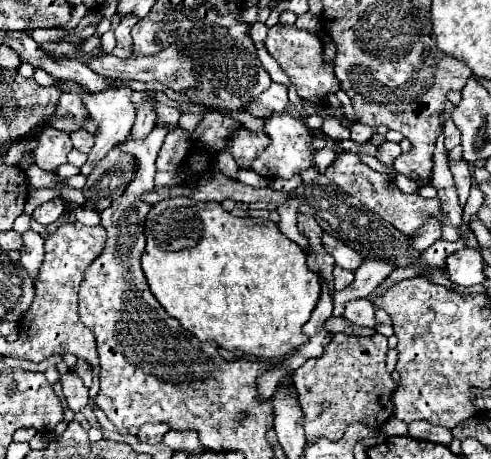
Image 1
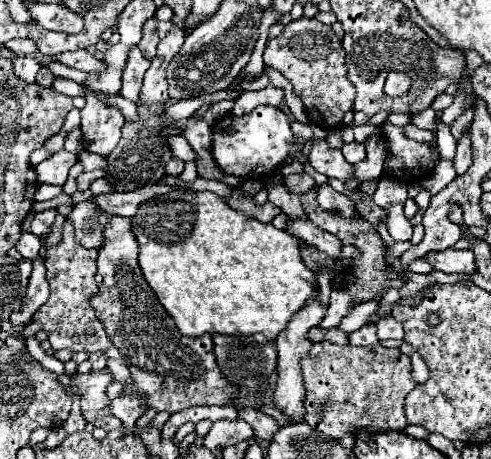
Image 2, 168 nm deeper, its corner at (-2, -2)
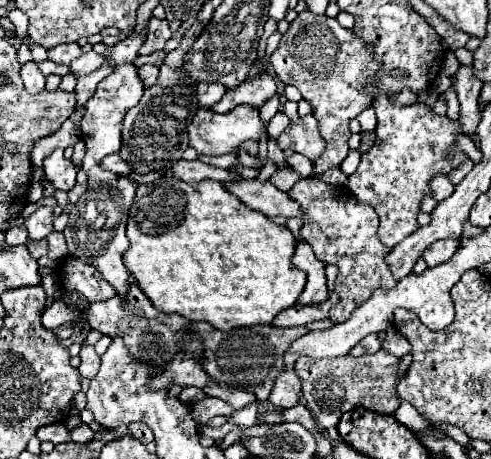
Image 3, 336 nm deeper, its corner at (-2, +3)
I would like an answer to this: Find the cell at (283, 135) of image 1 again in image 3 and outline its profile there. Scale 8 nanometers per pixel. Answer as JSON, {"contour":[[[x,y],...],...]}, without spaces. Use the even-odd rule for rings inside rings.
{"contour":[[[239,105],[229,113],[215,113],[211,109],[199,109],[189,125],[189,145],[197,149],[201,155],[225,155],[225,153],[239,153],[245,141],[259,143],[259,133],[267,131],[269,123],[265,123],[259,115],[259,109],[251,105]]]}

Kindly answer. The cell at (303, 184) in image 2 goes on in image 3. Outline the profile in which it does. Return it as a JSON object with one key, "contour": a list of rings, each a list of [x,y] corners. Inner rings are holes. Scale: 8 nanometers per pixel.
{"contour":[[[293,153],[291,157],[287,157],[287,165],[293,171],[297,171],[301,177],[313,175],[313,161],[307,159],[307,157],[303,157],[303,155],[299,155],[299,153]]]}

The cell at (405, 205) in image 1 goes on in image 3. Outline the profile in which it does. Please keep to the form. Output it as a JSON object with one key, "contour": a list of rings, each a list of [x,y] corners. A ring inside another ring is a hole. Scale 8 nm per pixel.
{"contour":[[[307,115],[301,119],[301,123],[297,125],[289,125],[277,139],[277,143],[281,145],[281,149],[289,149],[293,147],[295,153],[301,153],[305,157],[309,157],[311,161],[315,161],[315,157],[323,155],[323,149],[327,147],[327,143],[323,141],[317,121],[313,115]]]}

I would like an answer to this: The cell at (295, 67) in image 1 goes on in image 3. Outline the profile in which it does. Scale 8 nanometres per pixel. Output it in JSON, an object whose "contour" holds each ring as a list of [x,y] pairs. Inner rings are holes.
{"contour":[[[303,11],[291,21],[289,31],[281,37],[269,63],[285,85],[293,85],[301,91],[319,121],[319,131],[327,141],[327,149],[323,157],[315,159],[313,173],[321,175],[327,169],[339,167],[349,151],[349,121],[371,105],[371,97],[363,93],[363,85],[371,81],[379,69],[379,63],[371,59],[371,45],[365,45],[349,29],[343,29],[337,19]]]}

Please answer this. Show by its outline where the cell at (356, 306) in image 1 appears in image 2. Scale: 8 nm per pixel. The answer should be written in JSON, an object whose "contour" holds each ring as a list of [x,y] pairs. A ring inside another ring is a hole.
{"contour":[[[365,324],[363,328],[359,328],[353,334],[349,334],[349,344],[351,346],[373,346],[373,344],[379,344],[379,338],[375,334],[375,326]]]}

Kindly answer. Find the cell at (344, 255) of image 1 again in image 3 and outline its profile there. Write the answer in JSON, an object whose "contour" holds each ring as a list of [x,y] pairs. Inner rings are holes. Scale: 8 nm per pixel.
{"contour":[[[235,181],[235,183],[225,183],[227,191],[231,191],[233,195],[237,195],[247,207],[255,209],[255,211],[261,211],[263,215],[267,217],[285,217],[285,219],[291,219],[291,217],[299,217],[303,219],[305,223],[305,217],[303,217],[303,209],[299,209],[299,203],[297,201],[291,201],[289,195],[281,189],[277,189],[271,181]]]}

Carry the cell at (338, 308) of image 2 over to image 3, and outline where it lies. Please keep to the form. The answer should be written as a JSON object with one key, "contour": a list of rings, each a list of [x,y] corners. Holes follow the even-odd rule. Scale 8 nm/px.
{"contour":[[[333,291],[329,295],[329,299],[321,305],[309,305],[309,307],[301,307],[301,305],[293,305],[289,309],[285,309],[283,313],[279,313],[279,317],[275,317],[273,325],[277,327],[297,327],[297,325],[307,325],[311,321],[317,319],[325,319],[329,317],[329,311],[333,305],[339,303],[339,295]]]}

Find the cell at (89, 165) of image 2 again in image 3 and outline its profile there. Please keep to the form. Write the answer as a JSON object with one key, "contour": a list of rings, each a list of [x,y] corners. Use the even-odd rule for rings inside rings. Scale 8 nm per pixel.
{"contour":[[[117,153],[103,157],[101,167],[107,169],[107,171],[113,171],[113,173],[117,173],[117,175],[127,175],[127,173],[131,173],[131,167],[129,167],[125,161],[121,161],[121,157],[119,157]]]}

